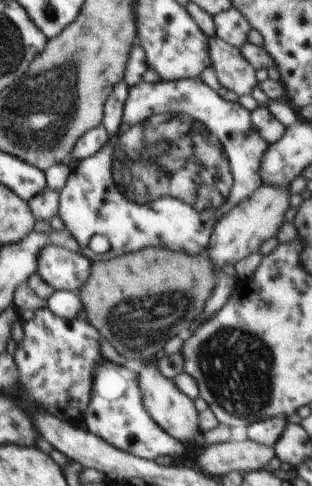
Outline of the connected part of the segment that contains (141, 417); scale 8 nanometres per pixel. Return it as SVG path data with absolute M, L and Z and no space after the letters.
M107 359L100 361L92 374L91 400L81 414L85 418L87 430L102 438L107 444L136 457L152 460L165 455L174 462L184 460L184 446L168 435L148 415L140 391L138 367L127 363L124 366L114 364Z

